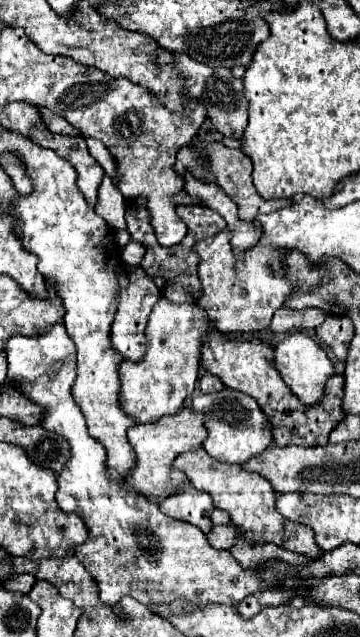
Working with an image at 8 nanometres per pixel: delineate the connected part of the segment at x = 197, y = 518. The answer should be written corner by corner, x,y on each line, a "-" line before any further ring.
192,484
182,488
182,492
170,496
170,500
162,502
160,508
176,520
184,520
198,526
204,534
212,528
210,514
214,510
214,504
206,492
198,492

